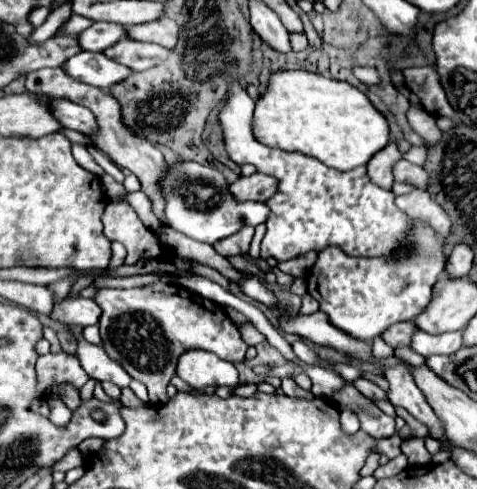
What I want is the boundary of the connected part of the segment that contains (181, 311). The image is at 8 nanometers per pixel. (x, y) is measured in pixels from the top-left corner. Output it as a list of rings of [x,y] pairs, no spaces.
[[[155,283],[135,289],[99,289],[95,301],[103,309],[99,333],[105,353],[133,379],[147,385],[151,405],[165,405],[169,401],[165,389],[175,375],[181,353],[189,349],[215,353],[229,363],[245,361],[247,343],[237,335],[239,331],[225,307],[181,285]]]

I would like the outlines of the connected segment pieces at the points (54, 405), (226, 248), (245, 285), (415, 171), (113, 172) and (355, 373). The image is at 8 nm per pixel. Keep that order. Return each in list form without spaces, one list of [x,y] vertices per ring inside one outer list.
[[[61,399],[51,401],[52,402],[48,403],[50,407],[50,421],[58,427],[67,425],[72,417],[73,412],[68,410],[69,408],[64,402],[60,402],[62,401]]]
[[[243,227],[239,233],[225,237],[223,241],[217,241],[213,245],[213,249],[223,255],[223,257],[233,257],[233,255],[245,255],[249,251],[249,243],[253,239],[253,229],[251,227]]]
[[[247,275],[243,281],[239,281],[239,285],[241,285],[243,293],[249,295],[251,299],[261,301],[261,303],[265,303],[265,305],[277,305],[275,295],[273,295],[271,291],[267,291],[263,279],[259,279],[257,275],[255,275],[255,277],[253,277],[253,275]]]
[[[401,159],[393,165],[393,177],[395,177],[395,181],[413,183],[415,187],[421,187],[421,189],[427,187],[427,171],[419,165],[405,161],[405,159]]]
[[[89,145],[89,152],[95,159],[96,163],[100,165],[106,173],[109,173],[117,182],[123,183],[125,179],[124,173],[105,155],[97,152],[97,148]]]
[[[335,365],[335,371],[349,383],[353,383],[355,379],[361,377],[361,371],[357,367],[353,367],[353,365]]]

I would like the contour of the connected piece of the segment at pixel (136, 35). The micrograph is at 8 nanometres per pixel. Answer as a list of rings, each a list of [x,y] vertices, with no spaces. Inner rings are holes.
[[[161,17],[157,21],[131,25],[129,37],[135,41],[149,41],[149,43],[157,43],[161,47],[173,49],[177,43],[177,23],[169,17]]]

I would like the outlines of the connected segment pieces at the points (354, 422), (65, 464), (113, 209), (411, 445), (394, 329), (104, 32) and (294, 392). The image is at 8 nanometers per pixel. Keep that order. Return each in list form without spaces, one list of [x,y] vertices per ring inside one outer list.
[[[350,411],[340,412],[340,423],[343,431],[348,435],[353,435],[360,429],[357,416]]]
[[[71,449],[61,461],[57,461],[53,465],[53,469],[59,469],[59,471],[69,471],[73,467],[81,467],[83,465],[83,455],[79,449]]]
[[[107,203],[101,219],[103,234],[110,241],[116,241],[117,237],[125,245],[129,259],[137,261],[145,255],[147,259],[157,259],[163,255],[155,233],[151,229],[145,229],[133,207],[129,207],[127,203]]]
[[[409,439],[409,441],[405,441],[403,445],[401,445],[401,451],[407,455],[407,459],[409,459],[409,465],[429,465],[429,461],[431,461],[431,455],[429,455],[429,451],[425,449],[425,443],[423,443],[423,439]]]
[[[405,321],[405,323],[397,323],[397,325],[391,325],[383,335],[381,339],[391,345],[393,349],[397,347],[407,347],[411,343],[411,335],[415,333],[415,325],[411,321]]]
[[[93,23],[83,33],[77,35],[77,41],[81,41],[83,51],[103,51],[123,37],[125,37],[125,27],[123,25]]]
[[[285,377],[281,379],[281,389],[283,393],[289,397],[313,398],[314,395],[310,391],[301,389],[291,378]]]

